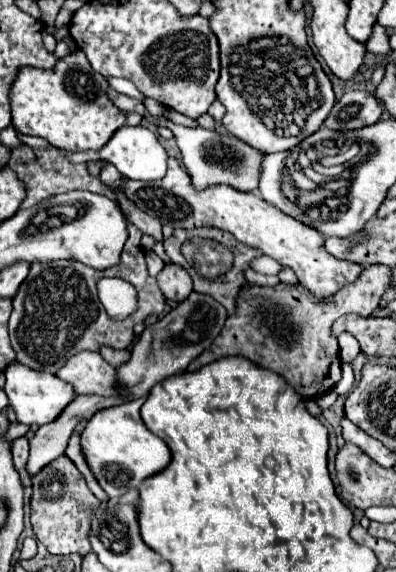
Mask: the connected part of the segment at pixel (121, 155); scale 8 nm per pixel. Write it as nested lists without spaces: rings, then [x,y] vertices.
[[[124,126],[124,128],[120,128],[110,138],[110,142],[104,146],[104,150],[88,150],[77,153],[65,150],[59,151],[72,163],[106,160],[106,162],[114,164],[118,168],[118,172],[122,172],[126,178],[130,178],[130,180],[144,180],[144,182],[164,178],[164,174],[166,174],[166,162],[168,162],[168,154],[162,148],[162,144],[158,142],[158,136],[154,132],[150,132],[146,126]]]

